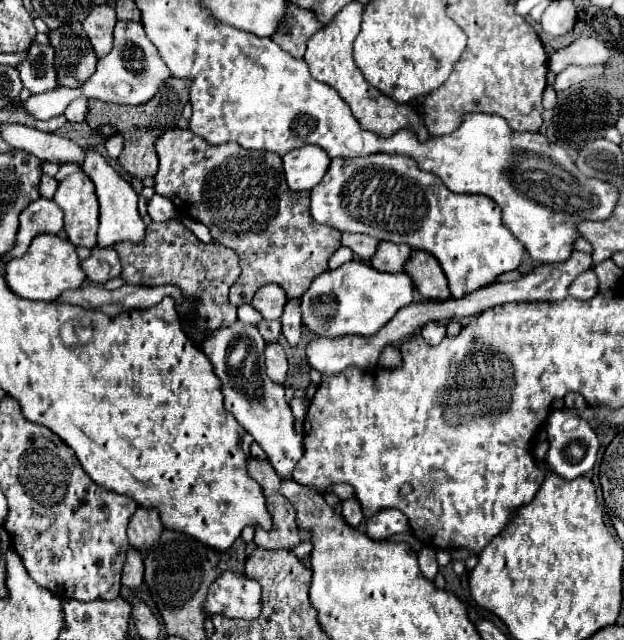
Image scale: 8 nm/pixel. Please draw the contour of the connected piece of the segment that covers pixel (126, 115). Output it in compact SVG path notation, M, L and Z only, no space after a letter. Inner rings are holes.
M169 78L169 82L161 84L161 90L141 106L119 106L119 104L107 104L99 100L89 100L89 112L87 112L87 124L93 126L93 116L105 116L105 124L113 126L117 132L125 138L125 148L119 156L119 164L125 172L129 172L135 178L147 178L155 176L157 172L157 154L155 154L155 140L165 134L165 130L177 126L183 106L189 100L189 84L177 78Z

